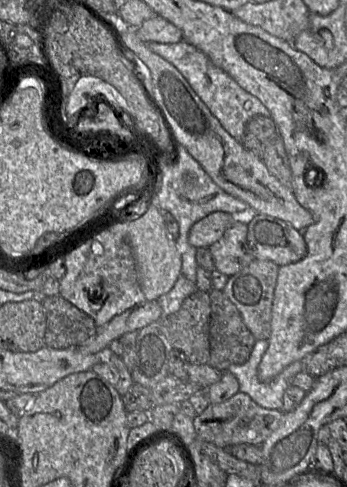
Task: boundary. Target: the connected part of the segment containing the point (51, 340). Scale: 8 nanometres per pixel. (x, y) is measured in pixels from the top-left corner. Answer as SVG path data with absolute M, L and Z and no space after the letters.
M60 295L41 297L41 304L46 316L46 347L78 347L98 332L93 318Z

